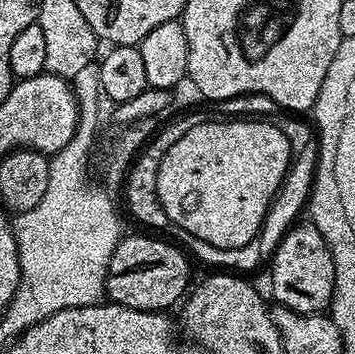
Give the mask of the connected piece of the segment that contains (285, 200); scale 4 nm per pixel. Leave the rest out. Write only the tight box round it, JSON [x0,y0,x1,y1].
[180,129,318,272]

